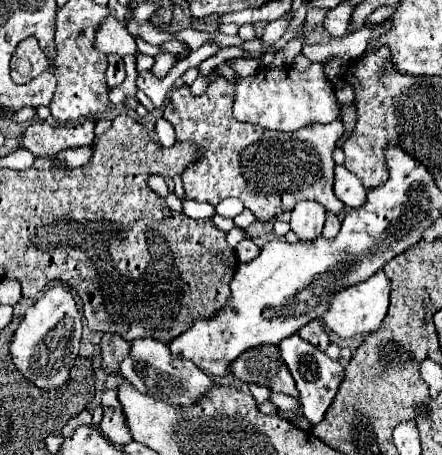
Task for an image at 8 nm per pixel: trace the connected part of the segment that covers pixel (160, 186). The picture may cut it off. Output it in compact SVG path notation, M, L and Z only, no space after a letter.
M151 174L151 176L147 178L147 184L149 184L149 188L151 188L153 192L157 192L161 198L165 198L167 192L169 192L169 188L167 188L163 176L159 176L159 174Z

